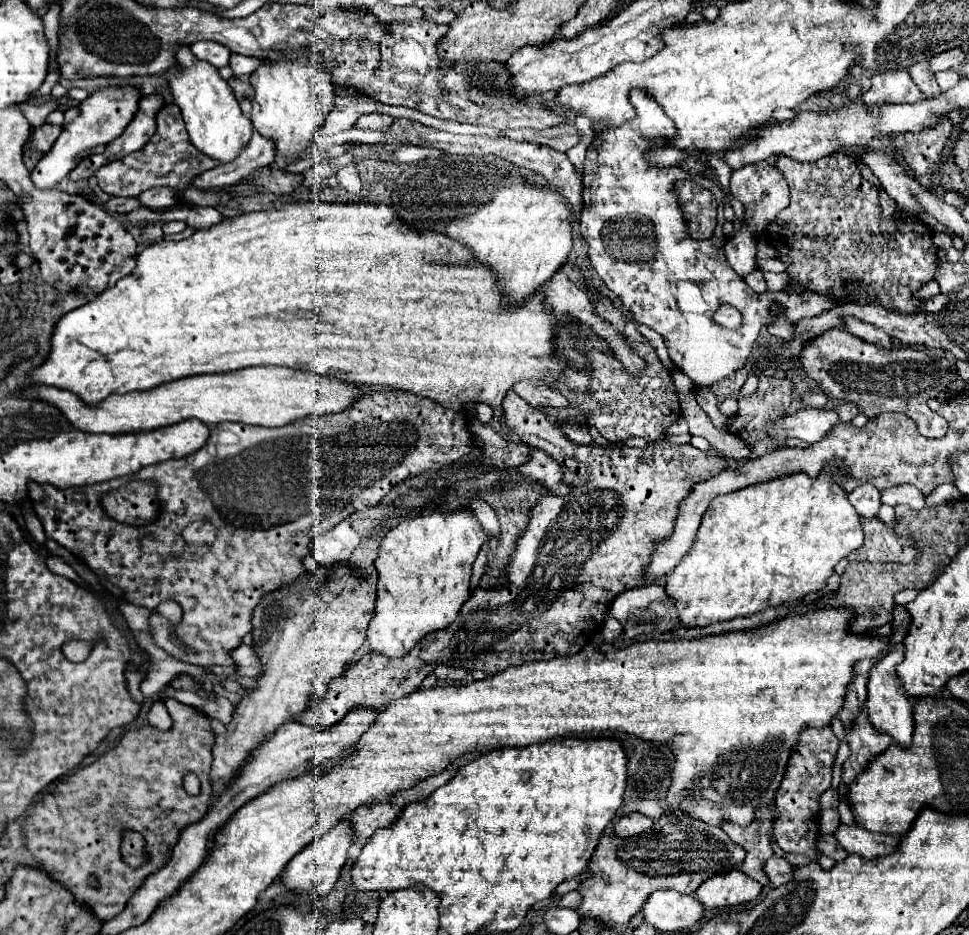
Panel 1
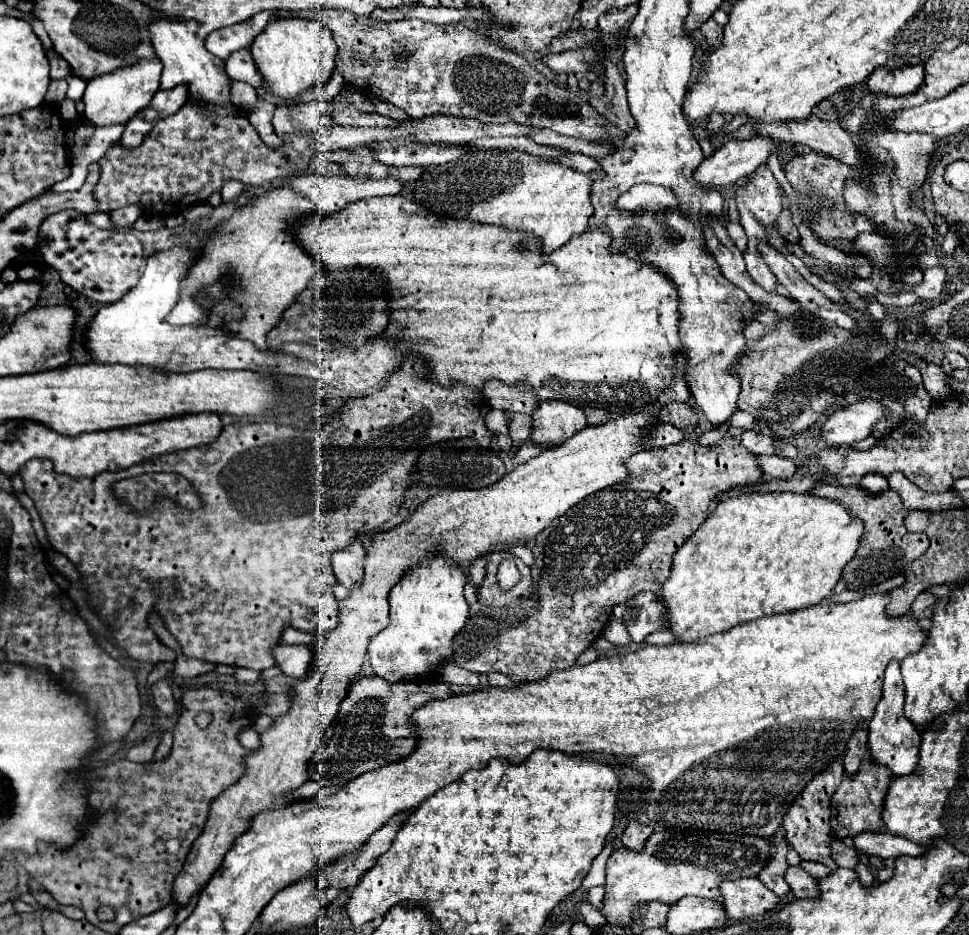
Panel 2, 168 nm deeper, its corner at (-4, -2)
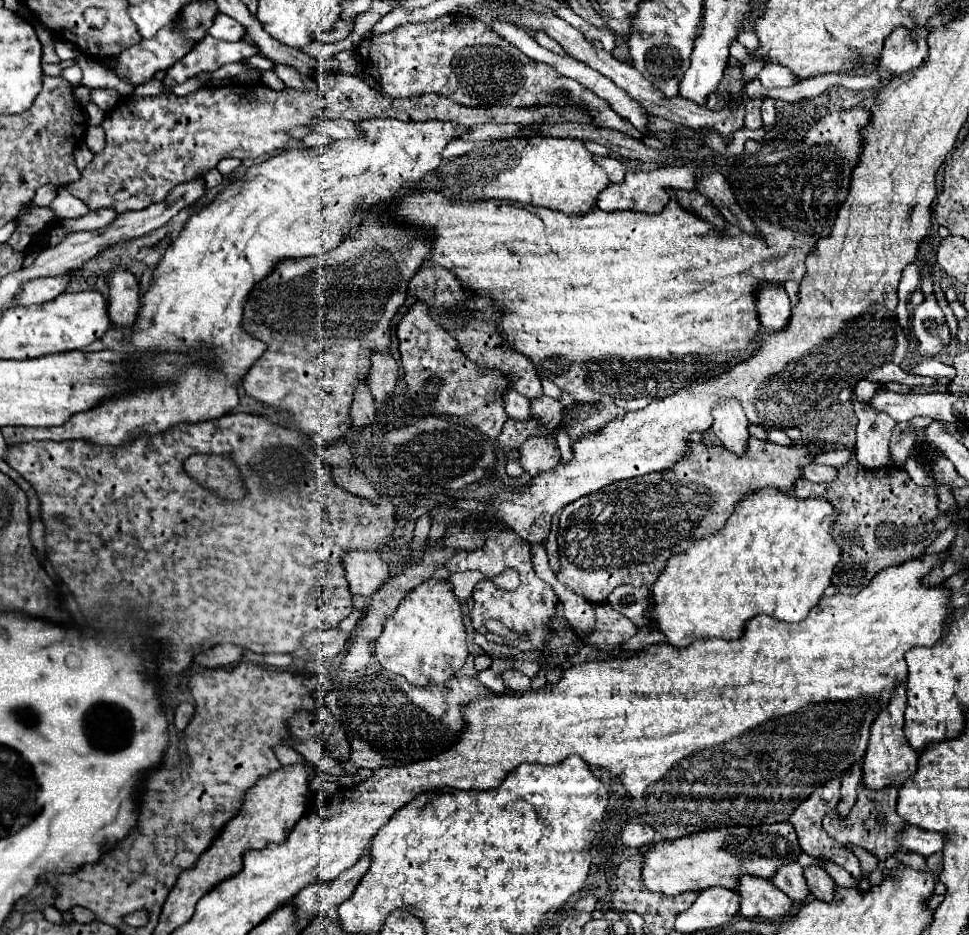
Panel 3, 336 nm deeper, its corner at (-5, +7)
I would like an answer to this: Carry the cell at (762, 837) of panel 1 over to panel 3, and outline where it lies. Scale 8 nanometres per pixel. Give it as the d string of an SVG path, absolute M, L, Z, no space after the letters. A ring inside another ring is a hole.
M794 861L780 867L780 871L772 879L772 883L796 903L802 903L810 895L810 889L806 885L806 877L802 877L802 871L804 869L800 867L800 863Z

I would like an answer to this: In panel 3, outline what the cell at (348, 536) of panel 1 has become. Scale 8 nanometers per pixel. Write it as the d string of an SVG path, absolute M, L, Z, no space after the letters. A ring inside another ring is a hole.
M350 551L344 555L344 567L352 595L370 597L390 579L388 565L378 553Z

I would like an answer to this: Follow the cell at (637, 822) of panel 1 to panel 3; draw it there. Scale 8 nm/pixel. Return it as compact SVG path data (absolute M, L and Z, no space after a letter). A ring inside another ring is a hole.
M630 822L623 828L620 839L626 847L642 849L654 841L654 829L642 822Z

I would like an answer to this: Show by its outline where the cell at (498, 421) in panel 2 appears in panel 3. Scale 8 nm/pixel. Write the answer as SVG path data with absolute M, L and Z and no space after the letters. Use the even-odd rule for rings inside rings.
M508 391L506 393L506 413L510 415L510 419L518 419L518 421L528 419L530 417L530 399L514 391Z

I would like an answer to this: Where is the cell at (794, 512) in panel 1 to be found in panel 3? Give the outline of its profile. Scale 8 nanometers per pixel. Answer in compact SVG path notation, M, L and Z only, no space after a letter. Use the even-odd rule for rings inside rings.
M764 489L748 495L738 503L734 515L726 527L712 535L702 537L684 553L670 557L662 575L652 585L654 599L652 619L656 627L666 635L666 643L674 647L688 647L696 639L720 637L738 639L742 629L756 615L768 615L778 621L798 623L820 601L824 589L830 585L836 563L840 561L840 547L830 537L836 511L824 499L798 499L776 489Z

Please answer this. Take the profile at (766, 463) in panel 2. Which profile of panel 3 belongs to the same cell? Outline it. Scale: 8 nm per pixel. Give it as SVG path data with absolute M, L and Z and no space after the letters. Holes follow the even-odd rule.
M808 465L804 469L804 477L814 483L830 483L838 477L836 467L826 467L826 465Z

